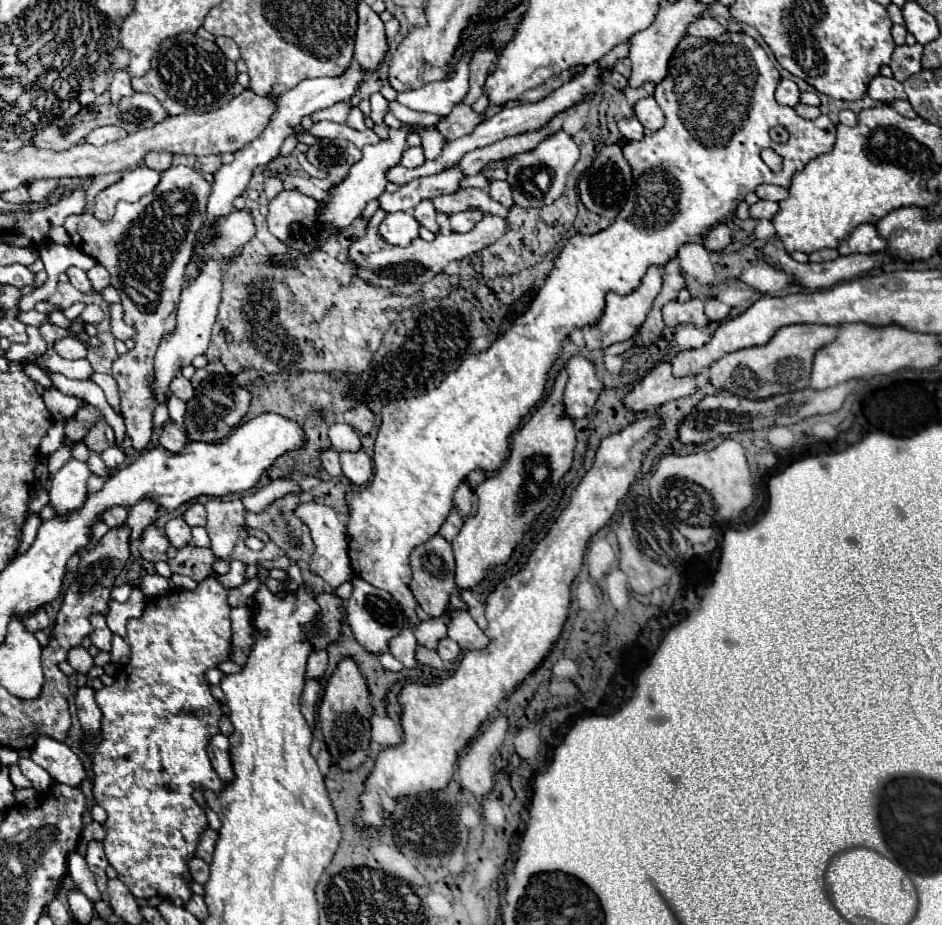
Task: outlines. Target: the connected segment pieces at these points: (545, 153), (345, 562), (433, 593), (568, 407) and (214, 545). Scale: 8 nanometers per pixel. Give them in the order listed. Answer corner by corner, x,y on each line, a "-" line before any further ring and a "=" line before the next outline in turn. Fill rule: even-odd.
558,131
556,135
544,139
536,149
512,157
510,163
508,163
508,169
506,169
506,173
508,173
508,179
506,179
506,181
508,181
508,185
512,187
514,205
518,205
518,207
546,207
546,205
552,205
552,203
562,195
564,185
566,185
566,179
568,179
570,171
574,169
578,157
580,157
578,145
576,145
574,139
568,137
564,131
-
538,171
546,171
546,173
550,175
550,187
548,187
548,191
542,193
542,195
538,195
538,193
536,193
536,195
530,195
530,193
524,191
524,189
528,189
526,183
530,181
528,175
530,175
530,173
538,173
=
308,503
308,505
298,505
294,509
294,515
300,517
312,531
312,539
314,539
314,555
310,559
310,573
322,577
332,589
336,589
338,585
342,585
344,581
350,581
352,579
352,565
350,565
350,559
348,559
348,543
346,543
346,535
344,535
344,521
342,517
326,507
326,505
318,505
318,503
=
434,535
432,539
428,539
426,543
418,545
412,555
410,555
410,563
412,563
412,581
410,581
410,589
414,593
414,597
418,599
418,605
430,615
430,617
440,617
446,607
448,607
448,595
454,589
454,553
452,553
452,545
440,537
=
572,357
566,365
568,371
568,383
564,391
564,415
570,419
582,419
594,407
600,391
602,381
596,377
594,363
584,357
=
210,499
206,503
208,523
206,531
210,535
210,549
216,557
228,557
242,533
244,525
244,505
236,499

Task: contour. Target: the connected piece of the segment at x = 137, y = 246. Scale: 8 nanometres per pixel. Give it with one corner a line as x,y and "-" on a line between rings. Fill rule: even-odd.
178,165
162,173
154,193
136,203
120,201
116,205
116,215
110,221
98,221
92,213
82,213
70,215
64,223
74,247
108,269
112,275
112,287
122,297
124,319
138,329
138,335
134,337
136,347
118,357
112,367
112,377
120,385
120,407
126,431
137,452
144,451
152,437
152,413
156,401
152,397
150,381
154,375
154,355
162,335
176,327
184,269
190,263
192,243
204,221
202,211
208,203
208,191
212,191
212,185
202,173

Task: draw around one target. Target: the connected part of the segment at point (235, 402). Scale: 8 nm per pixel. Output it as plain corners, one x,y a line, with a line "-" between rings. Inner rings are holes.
220,361
208,363
202,369
196,369
196,373
192,377
192,385
196,389
196,395
192,401
186,403
186,407
188,407
186,417
184,417
186,439
214,443
214,441
228,437
230,431
246,415
248,405
250,405
250,393
232,381
232,375
224,369
224,365

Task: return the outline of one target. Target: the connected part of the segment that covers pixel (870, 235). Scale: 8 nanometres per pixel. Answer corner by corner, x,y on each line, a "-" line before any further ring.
860,225
856,227
848,239
842,239
838,245
840,255
852,253
880,253
886,249
884,239
878,235
876,225

